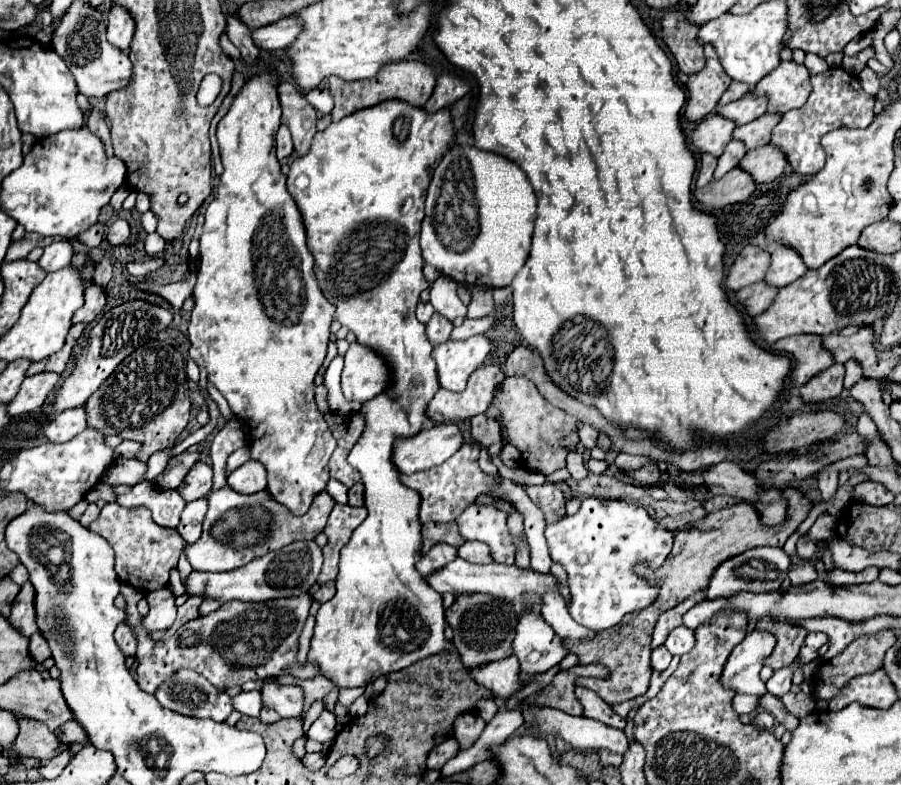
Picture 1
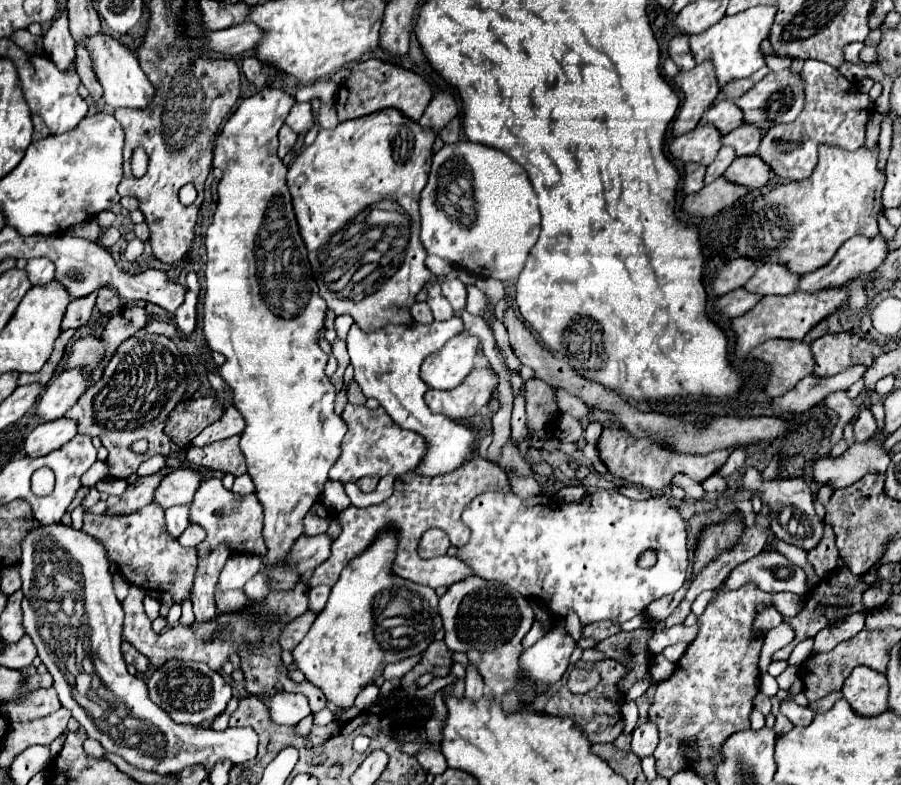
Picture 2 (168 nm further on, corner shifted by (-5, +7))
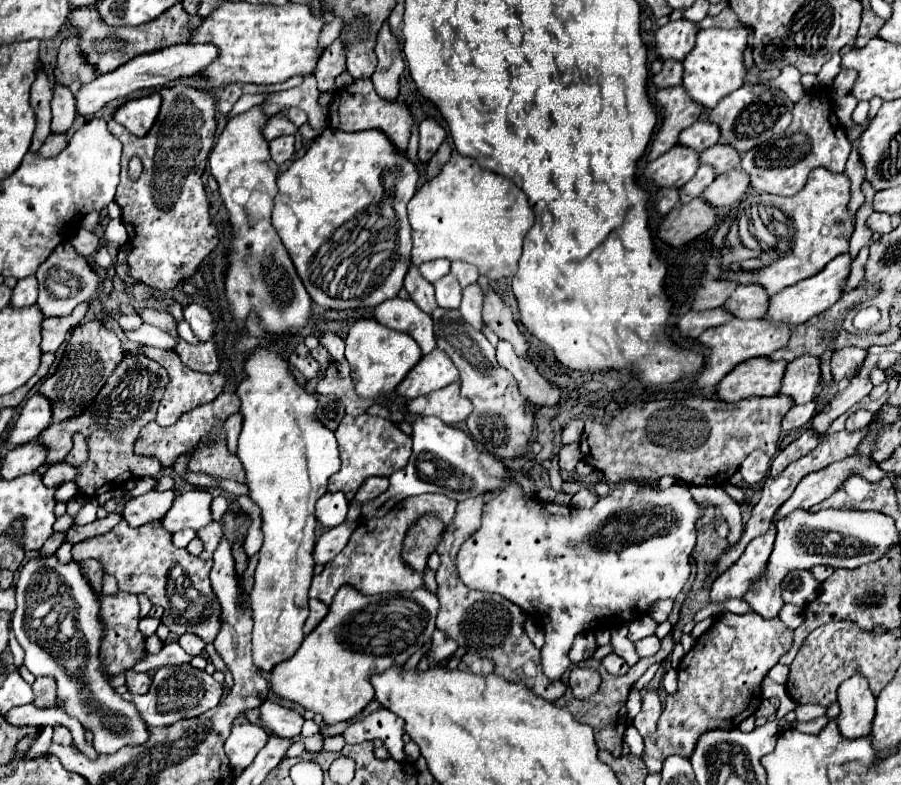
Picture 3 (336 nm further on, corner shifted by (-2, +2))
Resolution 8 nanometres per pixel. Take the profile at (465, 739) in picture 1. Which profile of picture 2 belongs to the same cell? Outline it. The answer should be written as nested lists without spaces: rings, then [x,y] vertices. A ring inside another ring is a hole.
[[[473,666],[467,668],[467,680],[465,680],[465,698],[477,702],[483,696],[483,680],[477,674]]]

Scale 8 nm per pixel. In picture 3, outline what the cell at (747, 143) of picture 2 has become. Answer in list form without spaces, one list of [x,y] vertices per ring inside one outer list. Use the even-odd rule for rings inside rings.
[[[716,143],[714,147],[700,153],[700,163],[710,165],[716,175],[722,175],[740,165],[740,153],[736,153],[734,149],[728,149],[726,145]]]

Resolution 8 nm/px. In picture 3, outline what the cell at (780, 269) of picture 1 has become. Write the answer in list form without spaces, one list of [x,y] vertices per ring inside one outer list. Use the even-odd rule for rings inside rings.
[[[738,285],[722,307],[738,319],[758,319],[768,309],[768,295],[760,285]]]

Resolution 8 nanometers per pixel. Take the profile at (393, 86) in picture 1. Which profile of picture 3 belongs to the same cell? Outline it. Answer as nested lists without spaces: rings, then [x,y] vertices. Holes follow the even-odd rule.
[[[360,79],[360,81],[354,81],[350,87],[334,93],[334,99],[330,105],[330,127],[340,129],[340,131],[348,131],[348,133],[378,129],[390,139],[390,143],[396,147],[398,153],[406,153],[410,127],[412,127],[412,115],[406,107],[402,107],[396,101],[380,99],[376,95],[370,79]]]

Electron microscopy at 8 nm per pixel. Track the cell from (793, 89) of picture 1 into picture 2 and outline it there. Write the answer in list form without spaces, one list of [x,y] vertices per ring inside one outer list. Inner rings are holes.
[[[787,68],[783,72],[769,72],[761,82],[757,82],[747,94],[737,98],[735,102],[743,110],[747,124],[759,124],[767,132],[767,128],[771,128],[771,124],[791,122],[801,114],[803,104],[805,104],[803,76],[793,72],[791,68]]]

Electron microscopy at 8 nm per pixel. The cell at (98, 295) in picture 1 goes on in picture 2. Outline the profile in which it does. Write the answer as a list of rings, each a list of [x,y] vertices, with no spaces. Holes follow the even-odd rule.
[[[91,292],[83,298],[77,298],[69,304],[65,316],[63,316],[63,330],[67,328],[79,328],[83,324],[87,324],[87,320],[93,314],[95,308],[95,300],[97,300],[97,292]]]

